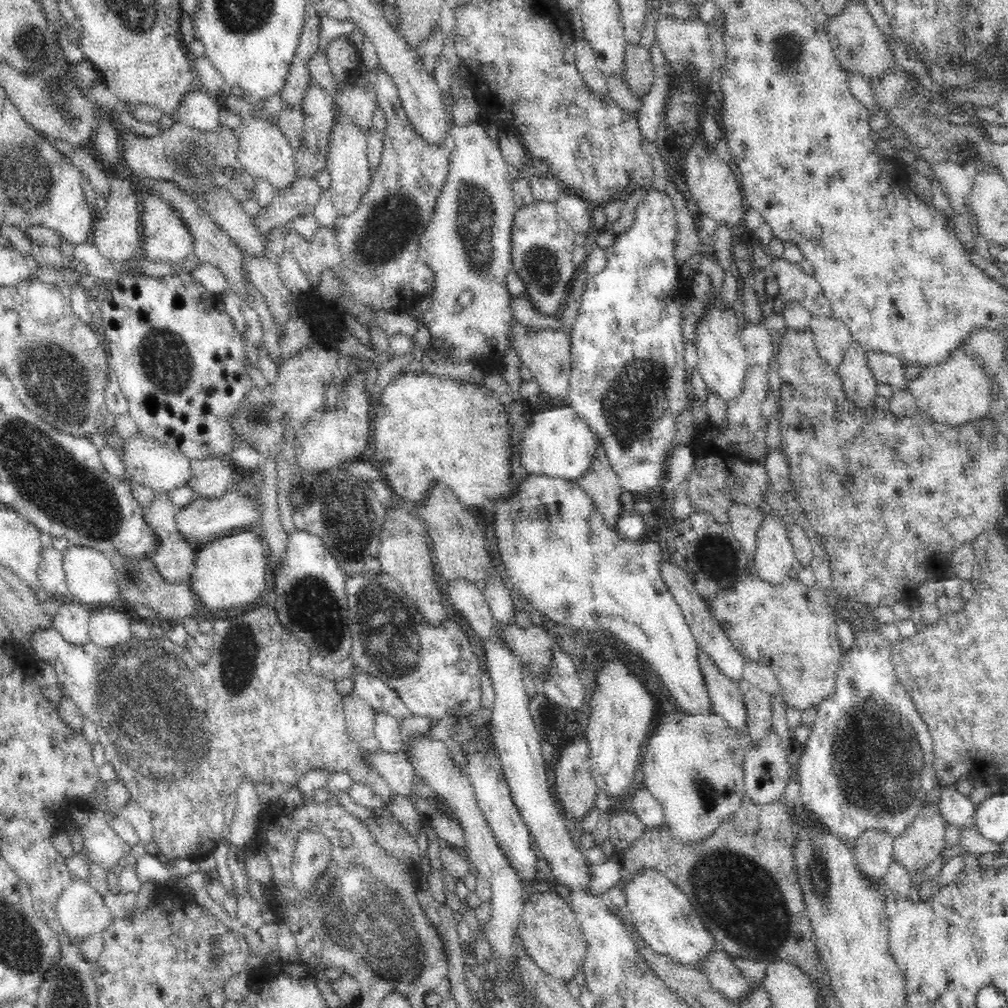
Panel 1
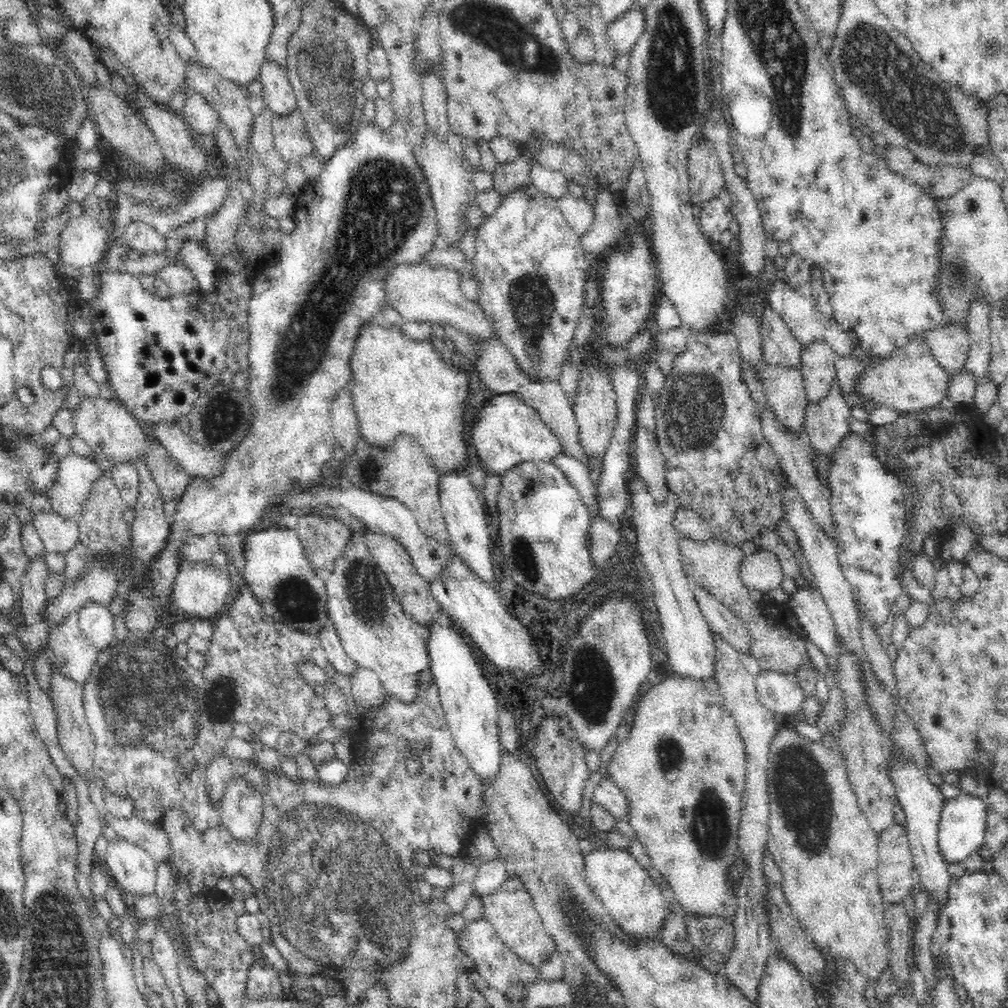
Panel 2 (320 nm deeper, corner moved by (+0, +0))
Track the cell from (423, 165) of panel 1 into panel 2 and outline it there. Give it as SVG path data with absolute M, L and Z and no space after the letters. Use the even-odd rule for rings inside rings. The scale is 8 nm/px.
M395 119L390 127L390 130L384 131L372 122L364 123L357 133L332 158L329 162L323 165L321 173L317 179L311 181L312 188L316 190L318 200L312 200L308 204L308 214L312 216L293 216L296 221L296 230L292 233L284 233L282 238L282 250L275 258L266 259L266 264L260 272L256 272L254 280L252 280L252 299L249 303L249 314L247 318L250 336L249 336L249 352L248 362L250 369L250 396L254 404L255 419L252 420L252 426L246 434L246 438L228 452L226 458L226 472L222 478L214 478L214 480L204 480L203 478L193 478L190 482L190 488L186 490L186 494L178 501L176 511L174 512L174 524L172 526L172 536L166 542L167 548L161 551L156 558L152 558L152 569L146 578L146 584L142 586L134 586L132 588L133 596L130 596L130 602L127 602L125 611L123 612L124 621L128 625L128 632L130 638L148 639L153 636L154 628L160 626L160 618L168 606L168 602L172 600L172 588L174 578L178 572L180 562L177 562L178 550L183 545L187 536L198 534L198 536L206 535L208 533L217 533L222 535L233 535L246 532L252 524L259 522L264 513L275 504L278 504L277 498L286 490L289 489L292 481L300 481L302 485L309 485L318 480L321 468L326 462L333 460L334 448L336 448L336 437L334 437L334 428L332 424L331 407L336 399L339 390L348 385L352 380L353 367L352 357L357 346L358 338L361 331L372 324L374 317L378 317L389 306L389 292L386 291L387 279L397 270L401 265L420 265L426 262L426 256L432 252L434 248L434 240L438 236L438 215L436 215L436 208L432 202L432 195L430 195L430 185L426 181L426 177L422 174L421 166L417 162L417 158L413 153L413 149L407 142L406 127L402 122Z

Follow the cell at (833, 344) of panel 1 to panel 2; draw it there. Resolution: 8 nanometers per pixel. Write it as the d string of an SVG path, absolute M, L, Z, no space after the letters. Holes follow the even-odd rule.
M812 342L802 351L802 375L809 403L820 402L836 377L837 352L826 342Z

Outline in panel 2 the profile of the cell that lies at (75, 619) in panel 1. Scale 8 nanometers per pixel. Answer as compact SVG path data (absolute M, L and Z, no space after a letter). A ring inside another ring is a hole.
M79 613L53 624L47 640L58 667L76 682L84 683L94 666L97 652L79 627Z

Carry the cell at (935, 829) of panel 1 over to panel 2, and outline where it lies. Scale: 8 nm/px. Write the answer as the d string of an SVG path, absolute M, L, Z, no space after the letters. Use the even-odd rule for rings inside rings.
M894 824L878 835L878 876L885 903L903 902L915 894L914 855L905 826Z

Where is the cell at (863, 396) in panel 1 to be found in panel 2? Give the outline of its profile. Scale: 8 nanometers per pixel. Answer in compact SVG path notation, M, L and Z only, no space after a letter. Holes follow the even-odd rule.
M838 379L820 402L812 402L806 408L804 431L808 433L808 445L816 451L832 453L850 432L853 409L848 406L846 396Z

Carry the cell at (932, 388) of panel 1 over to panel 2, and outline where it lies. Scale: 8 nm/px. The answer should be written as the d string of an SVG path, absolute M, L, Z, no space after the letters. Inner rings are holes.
M924 339L910 342L909 346L892 353L888 358L873 358L866 364L867 372L856 384L856 394L863 400L872 400L902 415L934 409L944 401L952 375L940 366Z

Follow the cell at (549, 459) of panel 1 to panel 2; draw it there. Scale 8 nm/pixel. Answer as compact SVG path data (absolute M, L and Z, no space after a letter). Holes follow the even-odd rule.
M494 394L481 409L478 422L472 426L472 446L487 474L502 475L522 462L554 463L558 454L565 454L561 438L538 415L518 400L516 394Z

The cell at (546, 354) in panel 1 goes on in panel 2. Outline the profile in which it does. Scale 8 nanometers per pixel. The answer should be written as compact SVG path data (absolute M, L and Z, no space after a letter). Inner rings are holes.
M401 265L387 279L389 306L396 308L404 321L416 321L447 325L470 336L482 344L493 341L501 343L499 328L488 318L486 312L475 301L470 301L460 287L461 275L450 268L438 266Z

